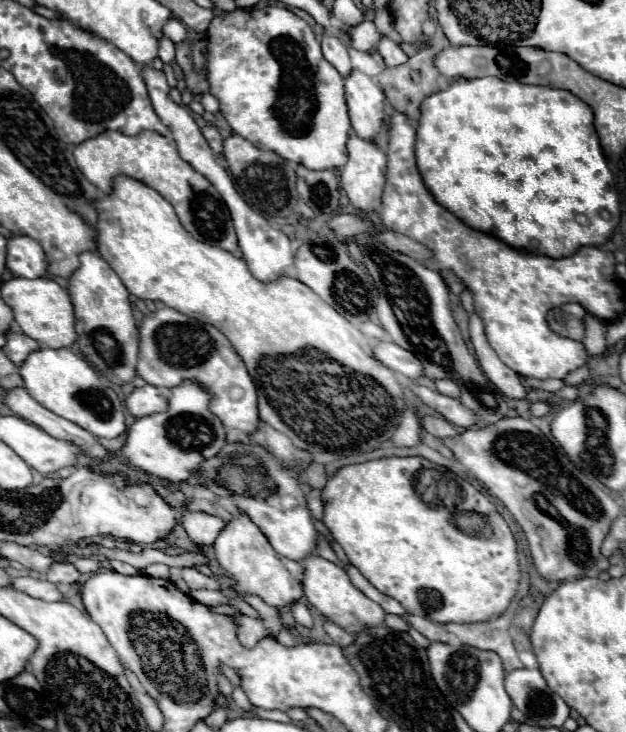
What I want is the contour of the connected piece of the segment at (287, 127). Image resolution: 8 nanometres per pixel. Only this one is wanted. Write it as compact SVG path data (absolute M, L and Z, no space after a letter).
M248 7L248 9L236 9L232 13L226 13L224 17L214 17L210 21L210 27L206 31L208 35L208 81L210 81L210 93L218 97L220 101L220 113L224 115L224 119L228 121L228 125L242 135L244 139L248 139L250 143L254 143L260 149L272 149L278 155L282 155L282 159L294 161L304 165L310 171L324 171L324 169L340 169L342 163L346 163L346 139L350 139L350 119L348 119L348 107L346 107L346 97L344 97L344 79L342 75L322 57L320 51L320 43L316 41L312 27L302 21L300 17L296 17L292 11L284 9L284 7L264 7L264 9L256 9L256 7Z

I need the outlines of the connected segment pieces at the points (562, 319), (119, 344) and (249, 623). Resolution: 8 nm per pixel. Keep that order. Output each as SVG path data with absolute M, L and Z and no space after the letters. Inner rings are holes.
M566 303L548 311L548 325L556 335L568 337L572 341L584 339L586 311L578 303Z
M86 251L80 255L80 267L74 271L74 275L68 281L68 291L74 303L74 315L76 315L76 333L78 333L78 345L86 361L106 379L114 385L126 385L136 377L136 363L138 363L138 327L132 315L130 305L130 293L120 281L120 277L114 273L114 269L96 253ZM102 329L104 335L110 335L116 341L116 351L102 349L100 335Z
M240 615L234 617L238 623L238 639L244 647L254 647L262 637L270 635L270 631L264 627L264 623L256 617L248 617L248 615Z

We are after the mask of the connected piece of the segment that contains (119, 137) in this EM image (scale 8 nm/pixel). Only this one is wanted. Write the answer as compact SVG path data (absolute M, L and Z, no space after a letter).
M104 131L102 135L76 145L74 159L86 179L94 183L102 193L108 195L112 191L114 179L118 175L138 179L158 191L174 207L182 227L186 227L186 231L194 235L194 239L210 243L214 247L222 247L230 253L238 249L232 219L222 197L200 173L196 173L186 161L180 159L172 137L164 137L156 131L142 131L136 137L122 135L120 131Z

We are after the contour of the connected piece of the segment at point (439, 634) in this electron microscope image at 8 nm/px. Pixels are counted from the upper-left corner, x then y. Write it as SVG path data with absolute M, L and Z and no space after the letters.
M416 615L406 617L406 621L410 621L410 625L412 625L418 633L422 633L426 639L430 639L432 643L434 643L434 641L440 641L440 643L448 643L448 641L450 641L450 639L448 639L448 631L446 631L444 625L440 625L440 623L434 623L434 621L426 619L426 617L416 617Z

